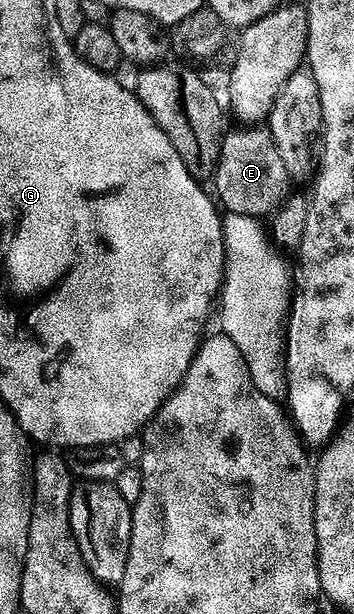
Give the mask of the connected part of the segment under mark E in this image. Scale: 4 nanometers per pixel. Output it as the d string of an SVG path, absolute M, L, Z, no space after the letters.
M240 126L225 131L220 141L220 157L216 163L215 199L225 213L246 214L257 218L267 217L278 208L285 197L284 191L290 177L282 158L278 158L278 150L274 146L274 138L266 126Z

